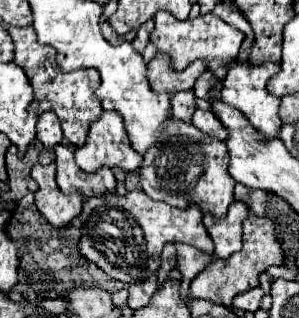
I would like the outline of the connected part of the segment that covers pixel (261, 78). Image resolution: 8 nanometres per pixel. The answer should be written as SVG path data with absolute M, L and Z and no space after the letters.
M235 60L229 70L227 76L223 80L223 90L221 90L221 100L233 108L237 108L239 112L243 112L243 116L267 138L275 138L279 128L281 128L281 118L277 116L277 108L279 108L279 98L267 92L267 80L269 76L279 72L279 64L273 62L263 62L261 66L251 66L249 62L239 62Z

